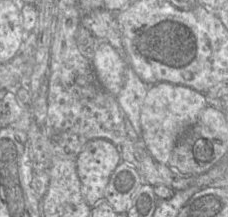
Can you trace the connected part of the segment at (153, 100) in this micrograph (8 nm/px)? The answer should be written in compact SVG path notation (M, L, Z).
M167 82L149 86L140 113L141 133L146 150L157 162L168 165L179 138L196 123L207 106L205 94L190 87Z

